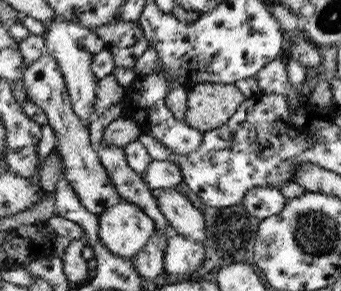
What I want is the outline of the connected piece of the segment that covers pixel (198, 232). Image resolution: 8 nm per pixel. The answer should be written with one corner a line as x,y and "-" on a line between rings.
168,188
159,197
159,205
161,206
162,212
166,214
168,220
171,222
171,226
174,233
181,234
186,238
193,238
205,243
206,238
206,215
200,208
196,208
192,204
192,200
187,198
184,194
175,188

